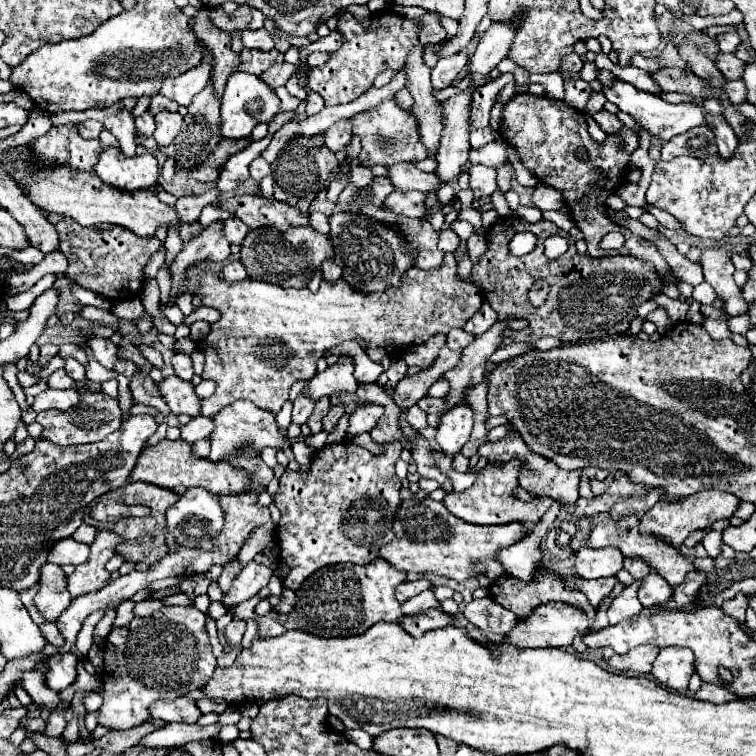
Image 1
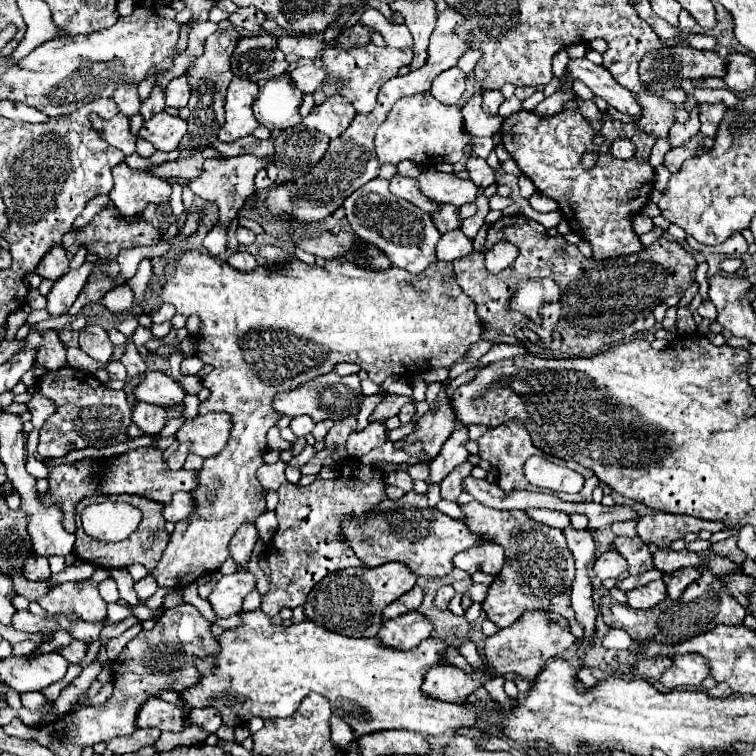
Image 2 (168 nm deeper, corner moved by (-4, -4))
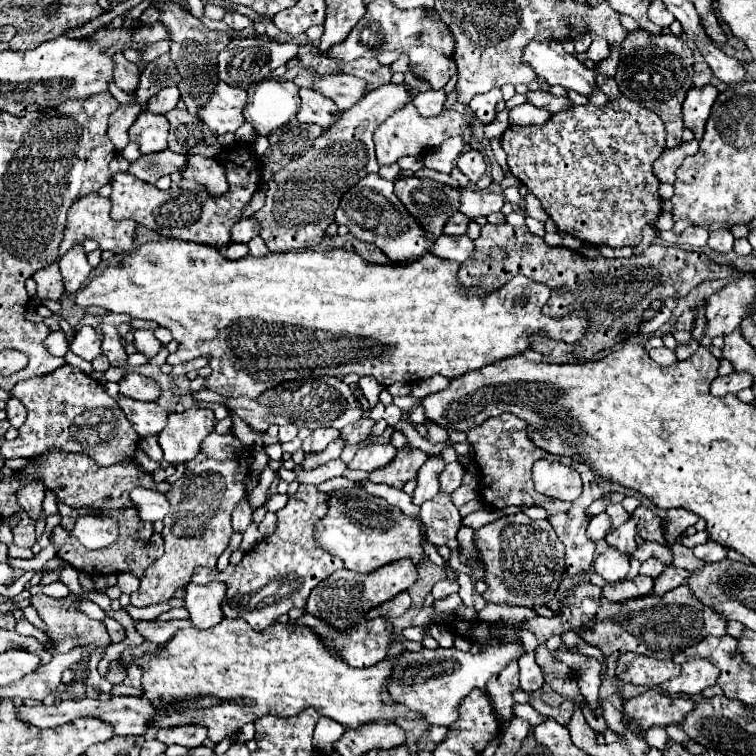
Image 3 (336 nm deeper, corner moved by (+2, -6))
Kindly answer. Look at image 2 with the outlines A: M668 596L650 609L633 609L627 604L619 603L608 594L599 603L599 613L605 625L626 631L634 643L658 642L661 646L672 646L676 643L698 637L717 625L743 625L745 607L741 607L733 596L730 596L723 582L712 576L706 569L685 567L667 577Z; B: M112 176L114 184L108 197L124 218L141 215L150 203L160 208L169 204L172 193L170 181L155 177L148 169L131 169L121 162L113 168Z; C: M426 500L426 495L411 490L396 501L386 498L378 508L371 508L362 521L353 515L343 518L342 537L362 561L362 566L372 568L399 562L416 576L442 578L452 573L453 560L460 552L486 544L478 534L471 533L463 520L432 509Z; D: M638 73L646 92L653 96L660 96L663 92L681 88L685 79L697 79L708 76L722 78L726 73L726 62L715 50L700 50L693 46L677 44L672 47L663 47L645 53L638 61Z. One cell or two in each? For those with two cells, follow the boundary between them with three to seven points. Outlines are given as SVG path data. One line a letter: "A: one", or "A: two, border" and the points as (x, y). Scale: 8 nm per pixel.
A: two, border (702, 569), (699, 576), (676, 599), (667, 596)
B: one
C: one
D: one

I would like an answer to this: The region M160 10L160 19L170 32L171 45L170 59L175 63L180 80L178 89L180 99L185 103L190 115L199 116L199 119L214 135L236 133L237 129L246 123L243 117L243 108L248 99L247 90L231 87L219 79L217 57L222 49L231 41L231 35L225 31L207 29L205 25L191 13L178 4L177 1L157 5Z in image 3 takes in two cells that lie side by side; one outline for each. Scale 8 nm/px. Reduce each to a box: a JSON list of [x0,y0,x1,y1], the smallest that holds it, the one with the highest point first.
[[157,1,231,116],[199,82,247,136]]

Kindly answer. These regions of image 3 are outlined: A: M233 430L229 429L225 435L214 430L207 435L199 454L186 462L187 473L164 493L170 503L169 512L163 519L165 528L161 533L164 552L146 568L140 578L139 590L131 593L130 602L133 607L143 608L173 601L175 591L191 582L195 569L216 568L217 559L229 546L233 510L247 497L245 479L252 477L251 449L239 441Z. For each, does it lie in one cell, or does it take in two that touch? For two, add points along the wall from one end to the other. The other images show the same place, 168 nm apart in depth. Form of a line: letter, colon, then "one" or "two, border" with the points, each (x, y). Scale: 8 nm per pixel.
A: one

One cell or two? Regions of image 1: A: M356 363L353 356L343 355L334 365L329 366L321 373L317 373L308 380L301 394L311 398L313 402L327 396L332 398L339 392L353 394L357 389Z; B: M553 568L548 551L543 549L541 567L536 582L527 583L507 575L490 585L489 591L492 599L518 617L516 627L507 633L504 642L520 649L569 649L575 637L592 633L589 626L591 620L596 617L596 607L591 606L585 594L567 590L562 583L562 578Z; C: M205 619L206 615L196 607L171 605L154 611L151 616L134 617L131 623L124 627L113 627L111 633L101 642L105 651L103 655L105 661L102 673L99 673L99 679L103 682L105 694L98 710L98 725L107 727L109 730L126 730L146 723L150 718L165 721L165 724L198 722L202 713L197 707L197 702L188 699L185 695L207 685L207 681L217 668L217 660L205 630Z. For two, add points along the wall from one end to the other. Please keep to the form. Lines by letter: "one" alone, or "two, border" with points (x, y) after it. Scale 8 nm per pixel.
A: one
B: two, border (591, 619), (578, 605), (555, 600), (538, 604), (524, 620), (518, 621)
C: two, border (184, 696), (177, 696), (170, 700), (157, 700), (148, 708), (151, 717)

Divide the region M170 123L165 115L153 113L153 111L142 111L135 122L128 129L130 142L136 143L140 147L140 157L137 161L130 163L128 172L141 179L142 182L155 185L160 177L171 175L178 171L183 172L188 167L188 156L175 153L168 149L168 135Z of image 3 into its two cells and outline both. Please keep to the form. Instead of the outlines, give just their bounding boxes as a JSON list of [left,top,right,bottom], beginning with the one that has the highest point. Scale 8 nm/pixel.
[[128,110,169,154],[128,149,188,185]]

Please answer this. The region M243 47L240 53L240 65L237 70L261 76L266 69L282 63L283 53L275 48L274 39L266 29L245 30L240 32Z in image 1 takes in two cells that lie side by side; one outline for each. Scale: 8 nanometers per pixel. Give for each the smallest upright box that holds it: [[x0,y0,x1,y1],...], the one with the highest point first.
[[240,29,275,51],[237,48,284,76]]

